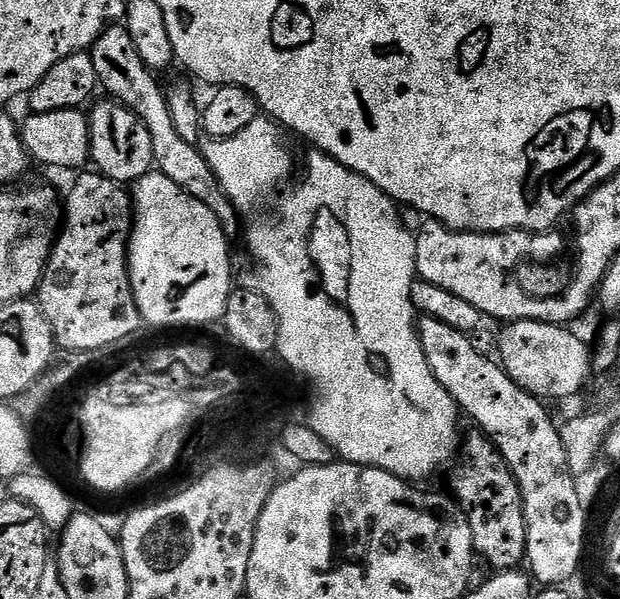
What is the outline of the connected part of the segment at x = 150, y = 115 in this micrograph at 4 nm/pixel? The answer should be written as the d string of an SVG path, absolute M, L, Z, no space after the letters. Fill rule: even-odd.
M110 25L105 28L91 48L91 54L95 61L95 73L98 84L106 91L106 96L112 97L116 102L130 107L147 125L147 133L151 133L151 149L153 150L154 168L163 177L171 177L179 189L183 189L195 201L203 201L211 213L219 221L219 225L225 230L226 235L233 237L239 231L237 210L227 197L223 185L219 185L219 177L207 165L205 156L200 146L183 141L175 129L175 120L171 117L169 108L169 96L164 86L157 84L158 76L143 65L143 57L135 49L135 41L131 41L131 33L123 25Z

